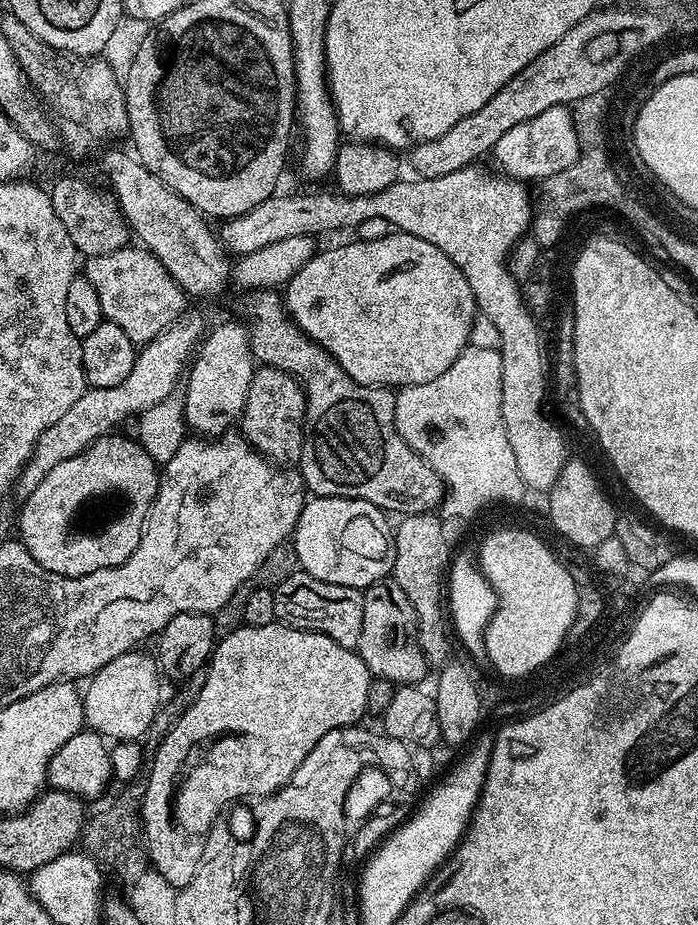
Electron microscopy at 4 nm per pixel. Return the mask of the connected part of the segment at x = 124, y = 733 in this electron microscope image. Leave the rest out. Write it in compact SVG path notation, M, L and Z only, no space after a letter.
M133 650L106 662L102 670L98 670L87 681L88 689L83 689L82 697L84 704L84 724L89 729L100 733L101 736L112 742L121 740L139 741L147 734L148 727L154 720L155 712L159 710L162 703L160 696L160 680L162 672L158 667L158 660L155 655L147 656L141 650Z

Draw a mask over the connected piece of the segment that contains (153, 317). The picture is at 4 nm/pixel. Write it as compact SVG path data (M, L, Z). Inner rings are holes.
M143 246L132 247L87 257L85 264L88 265L85 268L83 265L82 272L98 294L104 319L120 327L133 344L143 346L179 321L190 300L152 252Z

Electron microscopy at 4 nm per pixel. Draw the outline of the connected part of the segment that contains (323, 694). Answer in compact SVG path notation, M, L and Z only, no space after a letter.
M279 622L266 626L243 626L225 635L213 647L207 667L209 673L206 686L202 687L197 700L172 724L165 740L158 746L143 802L143 823L147 825L146 845L151 863L166 874L169 883L177 890L185 888L192 879L168 865L168 860L173 860L174 857L168 853L166 846L168 828L164 824L164 811L168 804L168 788L172 788L176 764L180 764L184 752L188 752L188 748L192 748L196 740L212 736L212 732L244 728L247 732L259 730L261 734L267 734L270 742L274 742L274 746L282 754L284 765L297 766L306 759L310 750L314 750L314 746L318 746L318 742L322 742L322 738L326 738L326 734L330 734L330 730L348 728L362 721L360 719L368 712L368 695L374 679L359 651L338 646L338 642L334 642L334 638L326 638L326 634L291 628L288 624Z

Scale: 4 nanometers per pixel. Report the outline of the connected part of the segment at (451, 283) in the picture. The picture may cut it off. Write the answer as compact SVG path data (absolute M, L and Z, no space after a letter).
M392 230L389 231L386 238L378 238L377 240L353 239L351 243L344 244L341 248L328 248L325 252L324 249L317 251L316 255L310 258L310 262L306 262L306 266L302 266L302 270L298 270L298 274L294 274L294 278L288 281L286 285L288 293L285 291L282 296L288 314L295 321L297 327L312 342L325 348L336 360L338 366L356 383L407 386L409 384L421 384L422 382L434 382L434 378L438 374L446 374L446 370L450 370L450 366L459 358L461 352L469 347L468 335L472 329L472 322L478 315L478 309L476 299L472 297L472 291L466 282L466 278L458 270L458 266L454 266L454 262L450 262L450 258L446 254L442 254L442 250L438 250L438 246L434 246L414 234Z

